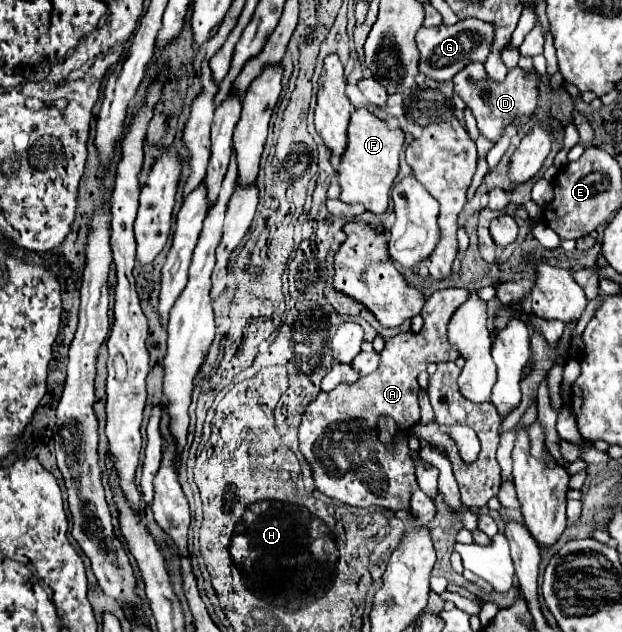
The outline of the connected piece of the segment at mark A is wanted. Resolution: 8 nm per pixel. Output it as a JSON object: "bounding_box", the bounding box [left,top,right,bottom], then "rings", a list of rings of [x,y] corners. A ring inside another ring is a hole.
{"bounding_box":[298,288,466,512],"rings":[[[466,288],[436,290],[422,308],[424,326],[420,332],[400,332],[386,340],[386,348],[380,352],[378,370],[362,376],[354,384],[340,384],[336,390],[320,392],[306,408],[298,430],[298,444],[312,466],[316,488],[322,494],[358,508],[382,506],[394,512],[410,508],[410,496],[418,488],[414,466],[386,466],[386,452],[382,454],[384,466],[364,466],[364,460],[370,462],[372,456],[376,462],[376,448],[386,448],[376,434],[380,416],[390,416],[400,430],[410,430],[420,420],[418,374],[424,372],[430,362],[438,364],[458,358],[456,350],[448,344],[446,324],[466,298]]]}

